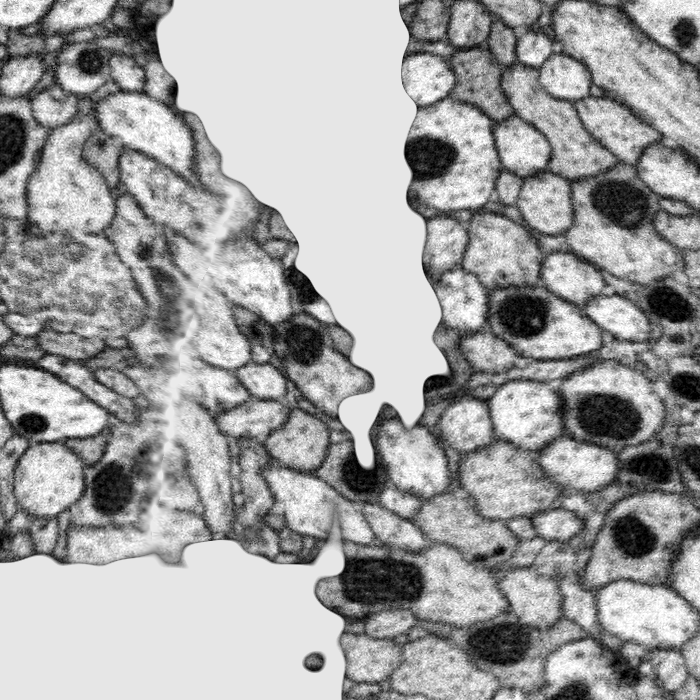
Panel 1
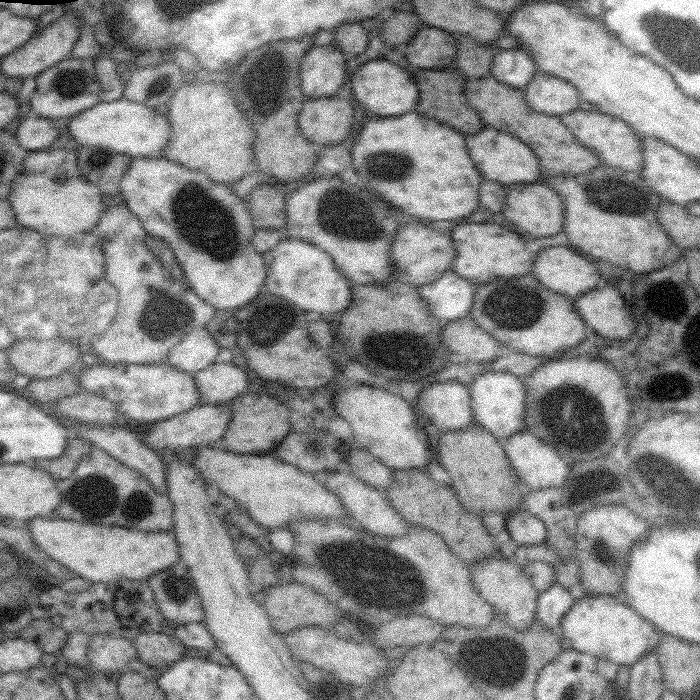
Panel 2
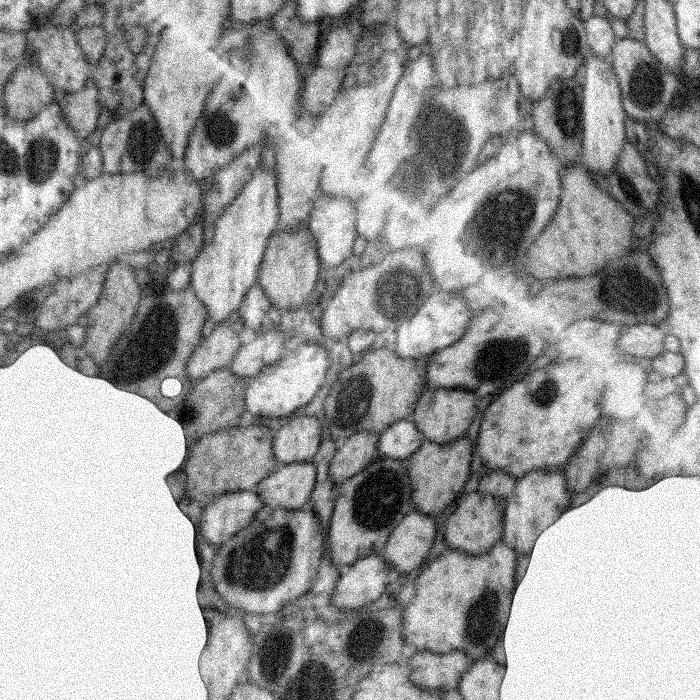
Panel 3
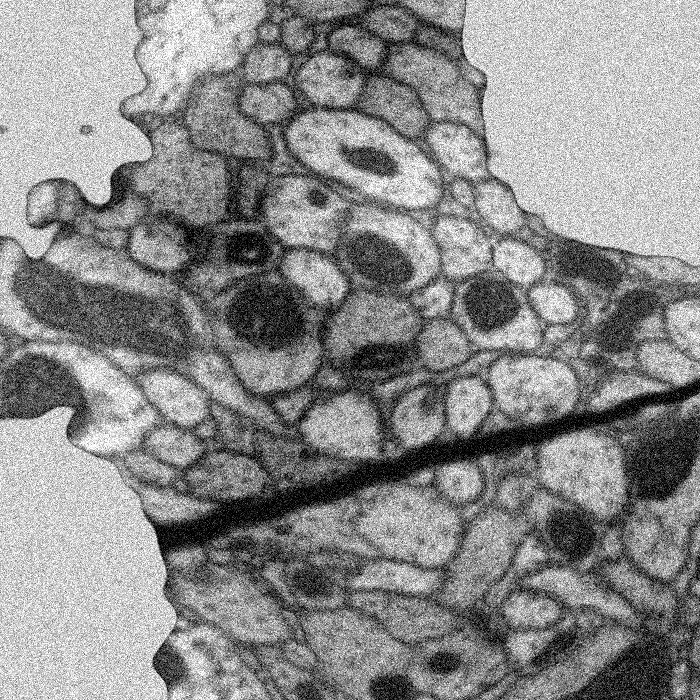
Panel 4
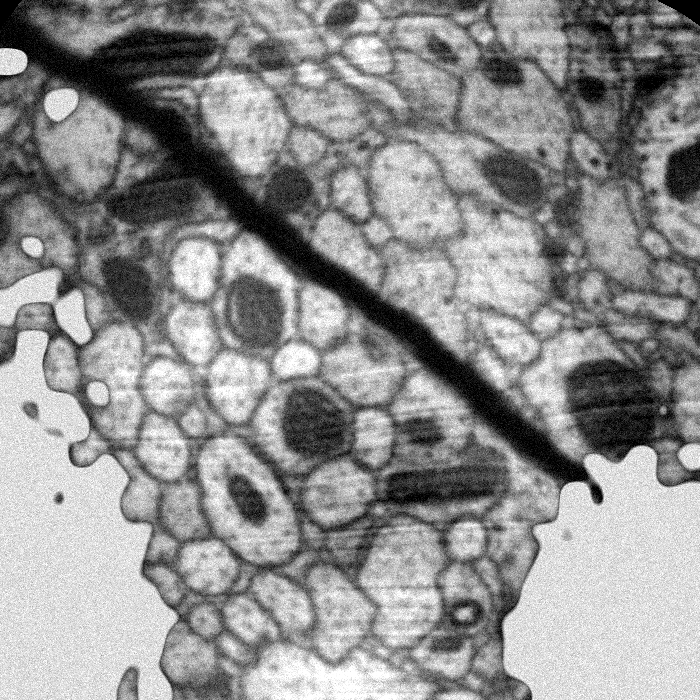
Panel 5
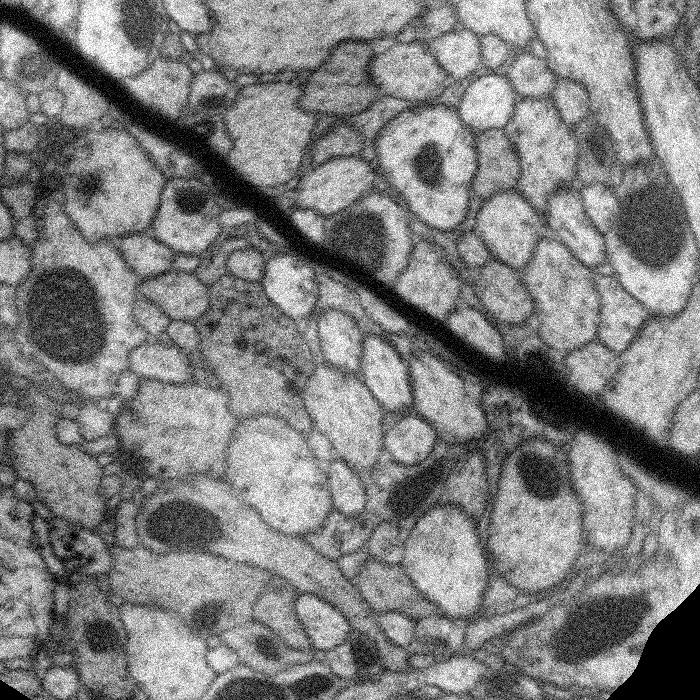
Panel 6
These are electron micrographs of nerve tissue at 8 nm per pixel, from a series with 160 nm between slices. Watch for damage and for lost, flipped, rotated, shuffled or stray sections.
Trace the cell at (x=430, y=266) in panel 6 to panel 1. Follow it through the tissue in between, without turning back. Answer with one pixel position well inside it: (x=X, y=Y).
(x=501, y=253)

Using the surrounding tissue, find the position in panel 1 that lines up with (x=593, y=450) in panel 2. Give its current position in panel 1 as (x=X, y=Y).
(x=621, y=437)

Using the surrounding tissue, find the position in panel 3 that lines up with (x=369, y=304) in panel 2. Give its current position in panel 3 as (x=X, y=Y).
(x=394, y=385)

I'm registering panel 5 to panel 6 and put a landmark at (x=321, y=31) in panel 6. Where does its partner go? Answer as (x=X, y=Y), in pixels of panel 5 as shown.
(x=365, y=689)

